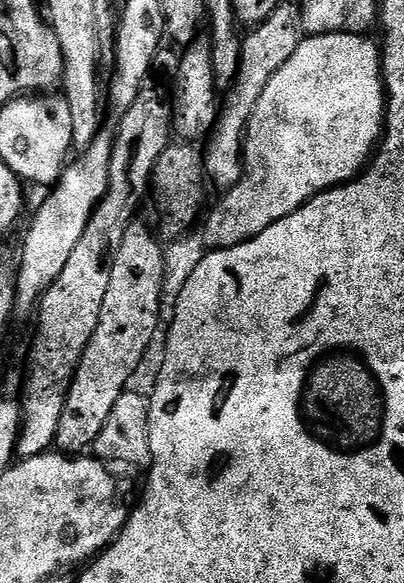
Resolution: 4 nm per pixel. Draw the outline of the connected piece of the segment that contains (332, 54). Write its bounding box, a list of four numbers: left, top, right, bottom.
[200,32,386,249]

